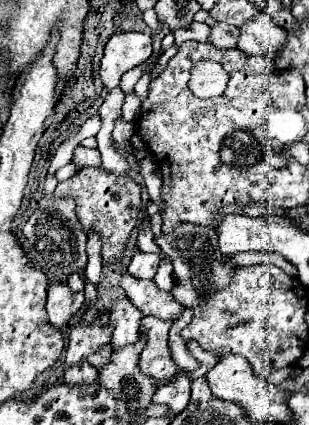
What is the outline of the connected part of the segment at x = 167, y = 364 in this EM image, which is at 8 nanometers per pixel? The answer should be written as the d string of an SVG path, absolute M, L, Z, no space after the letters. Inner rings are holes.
M144 316L140 320L140 334L146 338L144 350L140 354L140 370L158 380L170 380L178 366L170 358L168 350L168 330L172 328L172 320L160 320L152 316Z

